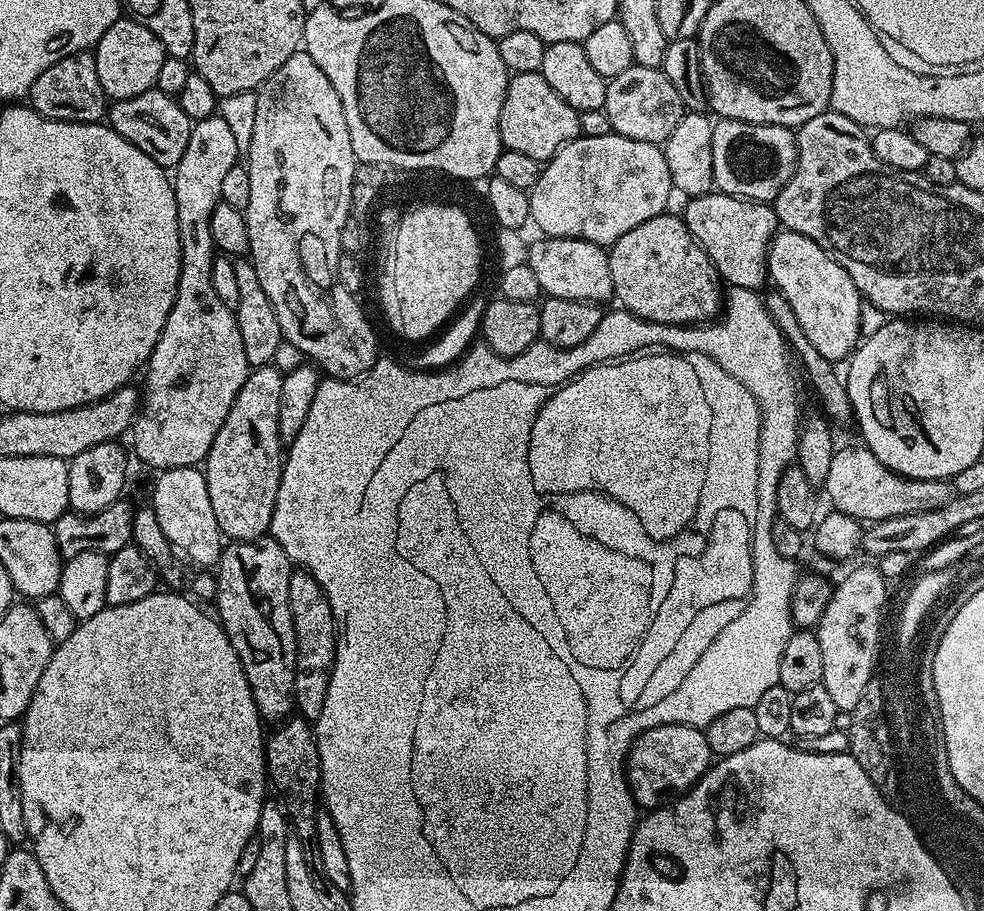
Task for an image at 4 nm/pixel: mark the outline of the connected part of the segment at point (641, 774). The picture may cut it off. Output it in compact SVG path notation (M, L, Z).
M688 724L654 726L653 729L648 729L637 736L627 753L626 779L632 799L644 810L661 807L665 802L673 799L672 792L676 792L675 794L687 792L708 771L713 760L712 751L701 729L691 728Z

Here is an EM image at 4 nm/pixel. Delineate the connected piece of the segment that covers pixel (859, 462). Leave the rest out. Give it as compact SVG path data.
M866 446L859 447L839 447L833 454L822 488L826 490L832 504L830 506L835 511L857 522L869 524L890 517L905 516L907 513L941 508L948 502L950 486L947 481L911 479L909 476L898 475L883 466Z

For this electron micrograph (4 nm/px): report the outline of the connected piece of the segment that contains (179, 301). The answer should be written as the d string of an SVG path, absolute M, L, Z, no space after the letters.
M219 114L206 118L205 120L197 120L192 125L192 133L190 134L190 142L186 142L186 154L182 154L180 161L174 165L174 187L176 190L176 205L178 206L178 230L180 231L180 282L176 291L176 301L170 310L170 314L166 320L166 326L162 330L162 334L158 338L156 348L152 351L152 357L148 359L146 365L146 373L148 377L144 380L144 392L142 388L142 399L138 404L138 411L135 420L132 421L130 429L130 437L132 436L132 444L136 447L136 456L144 464L149 464L155 470L163 470L165 468L190 468L199 465L201 462L207 461L208 451L214 442L214 438L218 434L218 430L222 430L222 422L226 422L226 414L230 414L232 403L242 386L246 382L250 371L250 365L246 356L246 350L242 346L242 334L236 325L236 318L233 309L222 306L222 298L218 298L218 294L214 291L214 278L212 277L212 267L216 262L218 249L216 247L216 239L212 237L212 215L216 209L216 205L221 203L220 195L222 194L222 182L226 178L231 168L238 162L236 155L241 155L241 148L238 142L234 142L234 134L230 130L230 126L226 126L226 122L222 122Z

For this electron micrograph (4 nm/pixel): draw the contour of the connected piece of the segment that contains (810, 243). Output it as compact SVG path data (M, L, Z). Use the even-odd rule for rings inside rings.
M777 231L772 238L772 244L768 247L768 280L776 283L775 291L785 296L791 309L794 310L798 326L802 326L802 334L810 338L810 346L814 346L814 350L818 350L822 358L844 362L851 357L862 339L862 331L860 332L862 297L854 286L850 274L846 274L846 270L842 270L842 266L838 266L838 262L834 262L834 258L830 258L830 254L822 250L822 246L818 246L818 242L797 232Z

